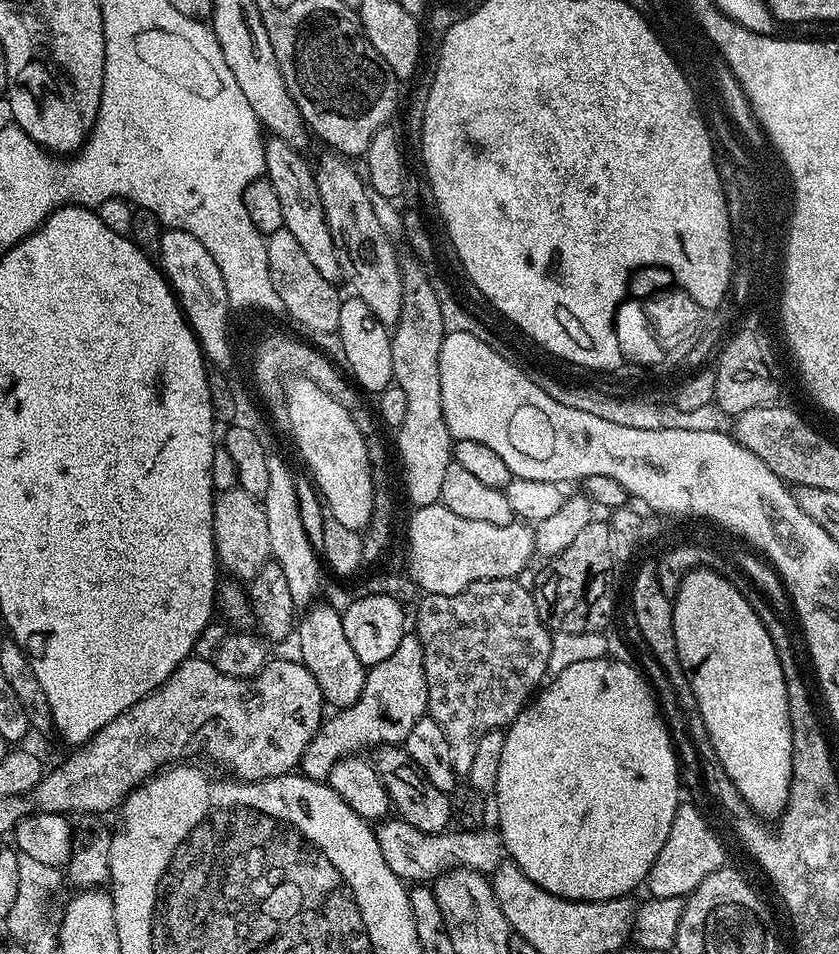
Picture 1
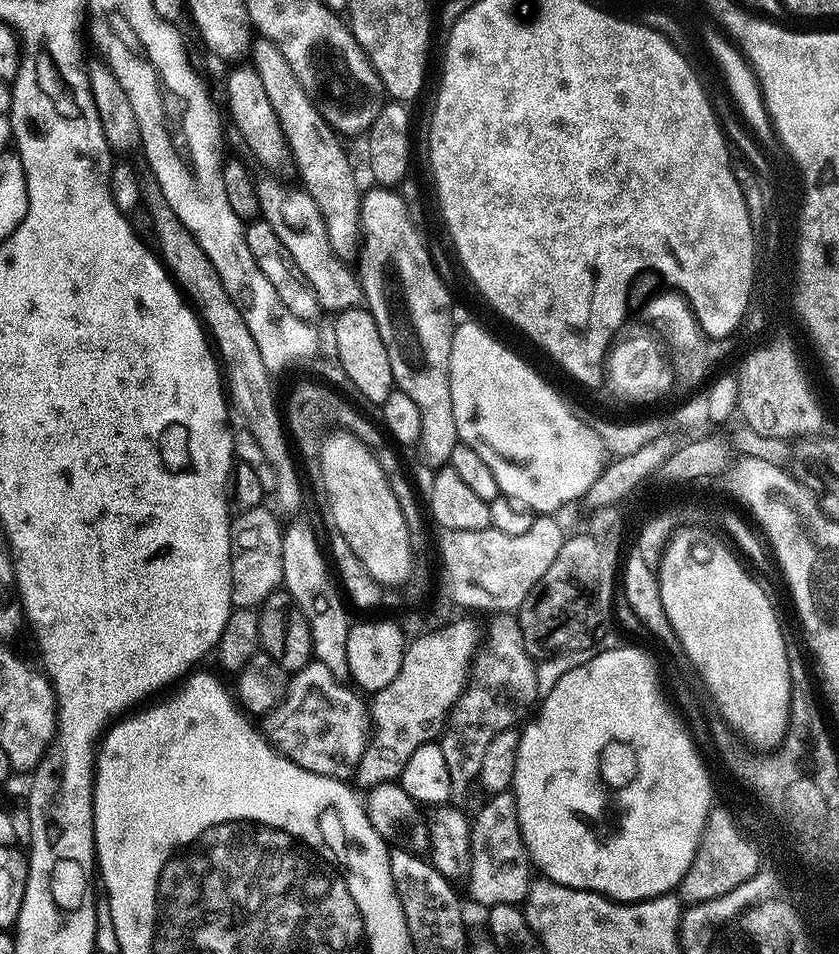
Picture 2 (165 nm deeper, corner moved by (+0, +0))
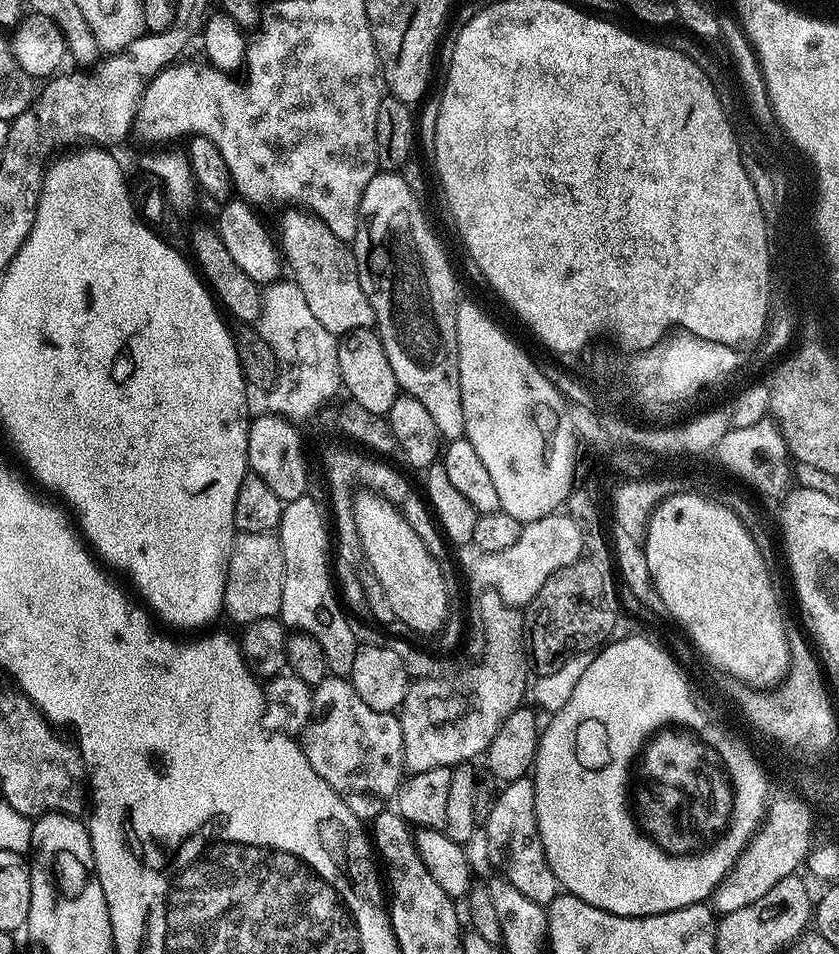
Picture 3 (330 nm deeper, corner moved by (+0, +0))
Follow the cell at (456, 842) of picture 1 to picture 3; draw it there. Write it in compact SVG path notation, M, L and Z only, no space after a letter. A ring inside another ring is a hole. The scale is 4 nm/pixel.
M528 776L507 781L499 789L494 806L482 824L482 836L488 843L488 860L503 879L509 880L530 902L547 906L558 895L554 870L546 862L542 838L536 821L534 786Z

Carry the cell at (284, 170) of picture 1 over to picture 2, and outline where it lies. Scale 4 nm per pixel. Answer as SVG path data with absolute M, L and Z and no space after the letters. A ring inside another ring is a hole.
M236 66L232 73L228 76L228 81L224 84L224 92L228 95L228 108L226 104L226 112L232 115L232 124L236 127L238 135L244 139L246 147L252 151L252 156L264 168L272 174L280 174L283 168L291 169L293 167L291 150L288 148L286 134L283 133L282 126L279 125L278 116L275 110L270 106L269 97L266 95L265 87L262 86L262 78L259 77L256 69L252 66L240 68L244 66Z

